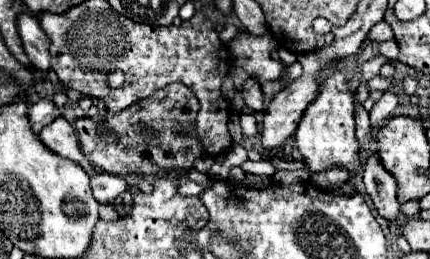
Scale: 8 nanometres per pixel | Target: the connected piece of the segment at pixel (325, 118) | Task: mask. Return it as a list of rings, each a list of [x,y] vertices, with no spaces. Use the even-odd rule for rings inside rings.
[[[332,71],[320,85],[318,97],[308,105],[298,123],[296,145],[312,173],[332,165],[342,165],[350,173],[358,171],[360,145],[354,137],[354,89],[350,89],[350,81],[344,71]]]

